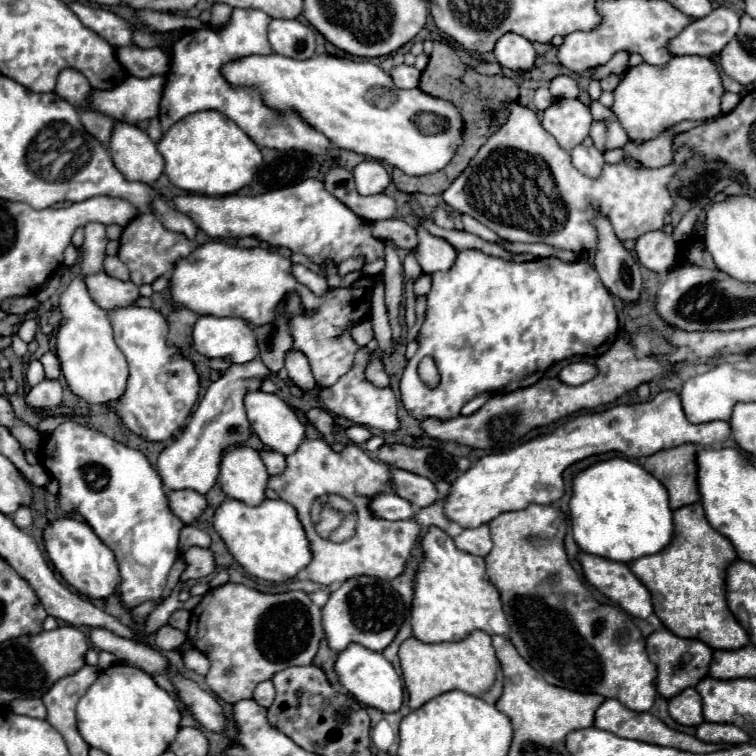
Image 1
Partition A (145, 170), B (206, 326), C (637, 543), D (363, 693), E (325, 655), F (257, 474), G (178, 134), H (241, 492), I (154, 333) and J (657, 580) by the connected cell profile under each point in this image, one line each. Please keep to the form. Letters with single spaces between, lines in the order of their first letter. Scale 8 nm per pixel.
A
B
C
D
E
F H
G
I
J

